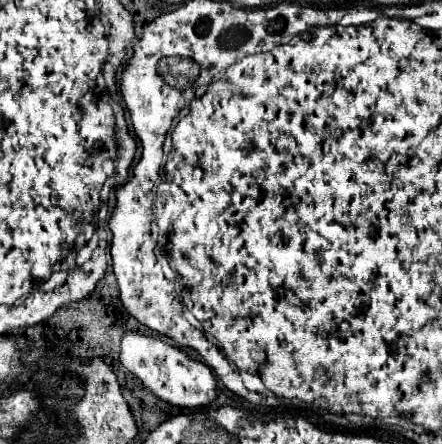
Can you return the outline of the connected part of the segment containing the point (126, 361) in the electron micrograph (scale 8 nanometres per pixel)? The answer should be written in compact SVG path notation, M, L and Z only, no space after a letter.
M130 331L122 339L122 351L120 351L120 363L132 371L156 397L162 401L168 401L176 407L202 407L216 399L216 377L214 373L198 361L192 361L182 349L168 345L160 337L152 339L146 335L140 335L136 331Z

